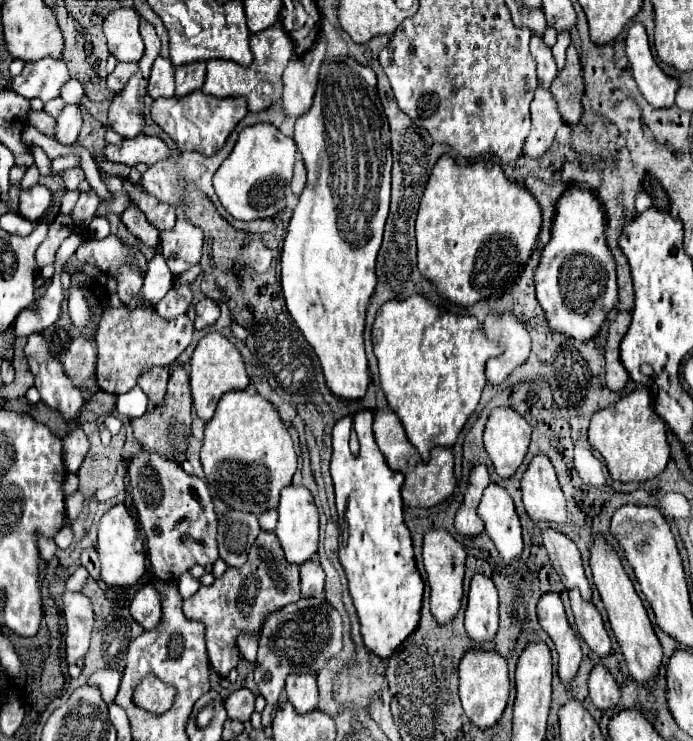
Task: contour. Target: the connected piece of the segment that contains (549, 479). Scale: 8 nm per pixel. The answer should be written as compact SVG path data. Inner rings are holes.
M534 456L522 478L522 502L528 516L540 524L564 526L568 522L566 498L546 456Z

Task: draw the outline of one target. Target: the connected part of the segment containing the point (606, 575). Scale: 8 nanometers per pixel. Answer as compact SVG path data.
M596 538L596 542L590 548L590 566L592 566L594 584L604 602L612 632L614 632L614 636L622 648L622 654L626 658L630 676L634 678L634 682L638 686L648 686L648 682L656 682L658 668L662 666L662 656L664 656L662 644L656 638L656 632L648 618L648 612L646 612L640 596L636 594L632 580L624 572L618 554L602 538Z

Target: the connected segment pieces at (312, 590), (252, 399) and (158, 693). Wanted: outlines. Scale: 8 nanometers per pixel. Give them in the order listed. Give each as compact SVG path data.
M308 560L300 564L300 586L302 596L318 596L318 592L324 590L324 570L320 562Z
M246 390L220 398L214 418L206 424L200 458L214 494L220 496L228 508L256 516L278 508L280 490L292 484L296 472L294 444L278 412L266 398L248 394Z
M146 676L140 682L140 686L134 694L134 700L138 706L148 708L150 712L162 714L166 708L170 708L172 700L174 700L174 688L168 684L162 684L154 676Z

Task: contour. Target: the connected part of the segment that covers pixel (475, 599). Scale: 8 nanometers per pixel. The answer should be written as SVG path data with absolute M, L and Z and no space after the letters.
M476 574L468 592L466 634L472 642L490 642L498 632L498 594L490 578Z

